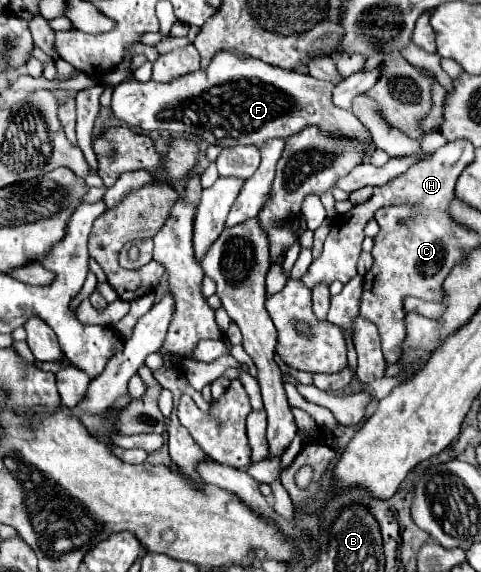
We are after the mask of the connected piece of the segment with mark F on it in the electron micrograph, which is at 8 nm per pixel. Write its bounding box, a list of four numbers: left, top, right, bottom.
[110,53,374,149]

